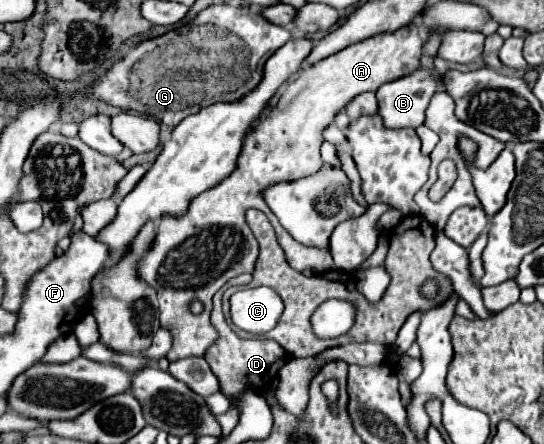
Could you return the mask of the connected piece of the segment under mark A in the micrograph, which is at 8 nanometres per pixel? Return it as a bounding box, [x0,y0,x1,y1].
[140,24,424,362]

